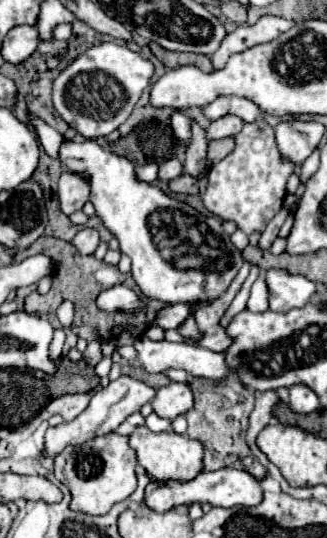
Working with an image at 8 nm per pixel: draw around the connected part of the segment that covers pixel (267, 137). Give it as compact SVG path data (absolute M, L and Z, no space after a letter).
M259 118L257 122L243 126L243 130L235 136L235 150L221 162L213 164L207 172L209 186L201 196L203 204L211 214L223 220L233 220L239 230L247 234L261 234L283 206L283 198L287 194L285 186L293 174L293 168L293 164L281 162L275 132L263 118Z

